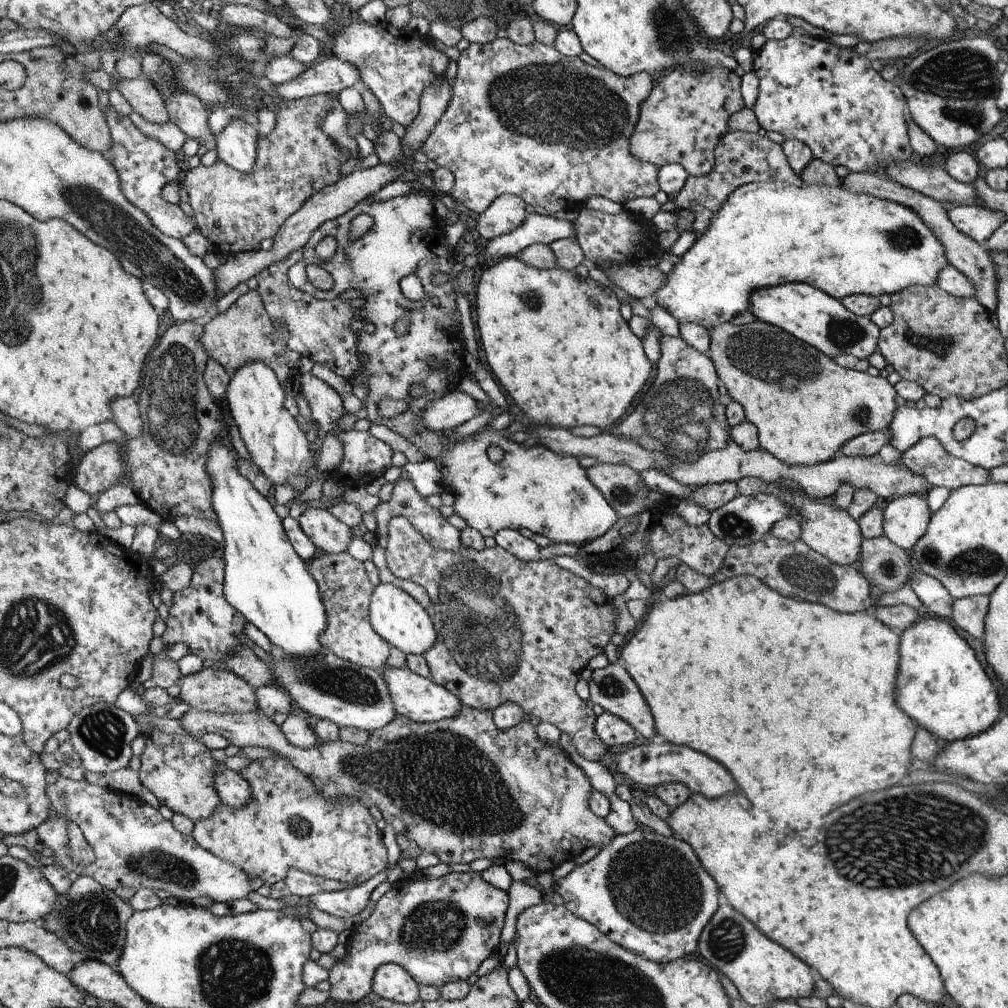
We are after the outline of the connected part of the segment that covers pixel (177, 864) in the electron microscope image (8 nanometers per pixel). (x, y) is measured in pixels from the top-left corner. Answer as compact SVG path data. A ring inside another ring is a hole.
M60 777L54 784L49 784L48 792L46 792L49 801L49 818L45 820L41 826L35 828L38 833L41 847L50 848L53 852L54 862L58 866L62 866L69 873L75 870L80 875L90 877L99 882L104 888L115 890L118 886L126 886L126 888L152 888L152 890L164 890L172 896L180 899L193 899L198 896L208 896L212 902L231 902L236 898L246 898L248 893L252 891L250 888L250 878L244 870L239 869L235 864L222 860L214 853L206 850L199 845L194 837L186 836L185 833L178 832L177 828L172 828L172 821L164 820L159 810L148 806L148 804L140 804L134 795L122 794L115 789L93 785L82 779L75 781L66 777ZM72 820L76 822L86 838L86 842L92 846L96 861L88 866L77 866L68 856L70 849L68 848L68 834L66 831L66 822Z

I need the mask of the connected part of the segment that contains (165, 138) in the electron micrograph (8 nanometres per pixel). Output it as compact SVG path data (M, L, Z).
M132 110L129 114L132 123L149 138L156 138L160 143L164 144L166 148L176 152L181 149L186 138L185 132L182 132L174 122L164 122L158 124L157 122L148 122L146 118L140 116L137 112Z

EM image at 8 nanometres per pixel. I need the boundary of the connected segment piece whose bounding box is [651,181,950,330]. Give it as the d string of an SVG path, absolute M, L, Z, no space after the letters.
M782 181L748 183L738 187L725 200L725 203L711 220L706 232L699 236L693 247L682 255L682 261L677 266L674 266L674 270L671 273L667 274L667 283L656 291L651 303L666 309L671 315L675 316L679 323L697 322L710 330L712 327L732 320L739 312L748 311L749 296L752 291L757 291L759 288L801 282L811 284L838 300L848 295L879 297L882 294L893 295L911 286L931 287L936 285L940 271L947 265L950 264L948 264L948 259L945 255L945 248L942 246L941 240L938 240L935 232L930 230L930 227L914 209L901 205L896 201L881 199L868 193L853 193L840 187L829 187L826 185L797 187Z

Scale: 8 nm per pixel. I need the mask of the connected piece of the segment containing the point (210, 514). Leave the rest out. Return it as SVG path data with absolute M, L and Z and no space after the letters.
M177 322L162 336L158 346L150 352L150 364L146 364L146 380L142 380L137 402L143 418L141 435L126 438L130 474L127 484L136 492L140 501L155 510L164 521L174 521L177 516L195 516L217 521L213 508L213 478L209 476L209 448L218 437L225 437L225 426L221 423L221 410L217 396L209 391L205 380L209 364L209 352L201 341L204 322Z

